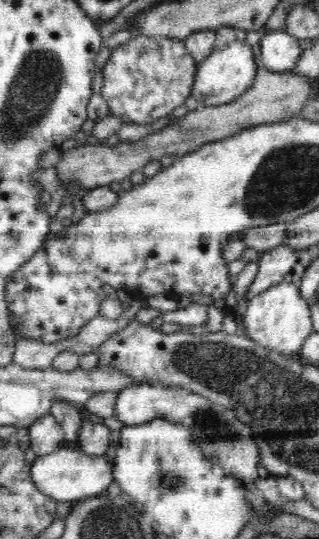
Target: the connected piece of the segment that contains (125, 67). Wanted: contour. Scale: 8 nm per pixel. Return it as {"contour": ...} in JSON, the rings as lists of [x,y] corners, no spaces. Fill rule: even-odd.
{"contour":[[[166,36],[130,38],[113,49],[103,67],[101,93],[110,114],[120,116],[124,123],[147,124],[171,113],[184,110],[184,101],[192,91],[196,60],[185,48],[185,43]]]}

